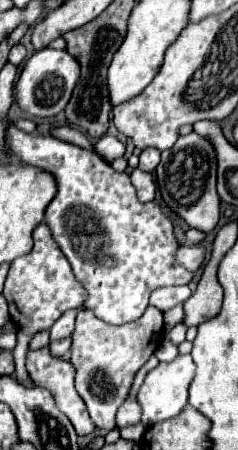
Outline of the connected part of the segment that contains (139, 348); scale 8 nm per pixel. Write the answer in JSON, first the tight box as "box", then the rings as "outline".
{"box":[71,307,163,431],"outline":[[[147,307],[143,317],[125,325],[109,325],[97,319],[89,309],[77,313],[73,331],[71,363],[77,369],[75,389],[87,405],[87,411],[97,429],[111,431],[115,427],[115,413],[129,397],[133,377],[149,355],[157,349],[163,335],[163,313],[155,307]]]}

